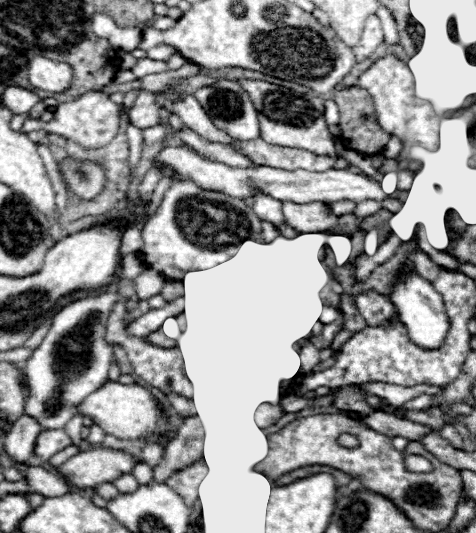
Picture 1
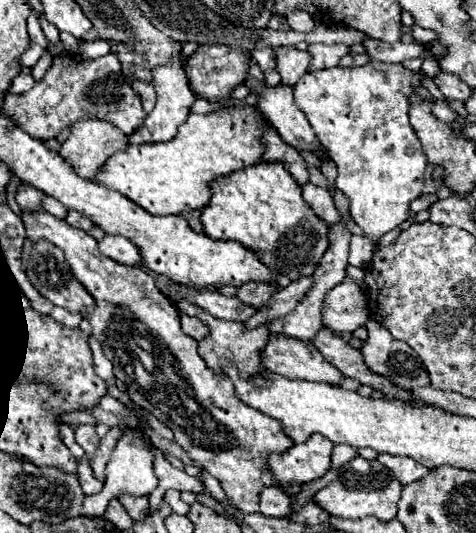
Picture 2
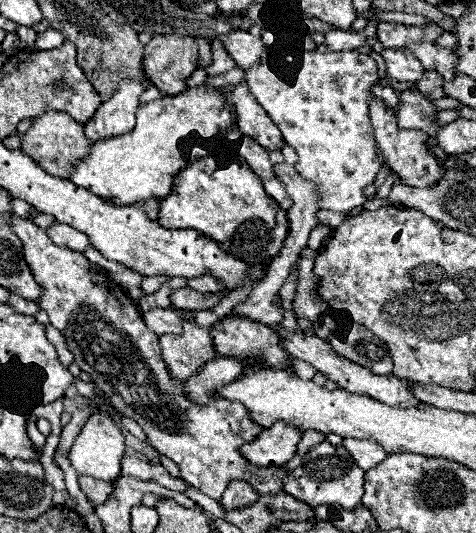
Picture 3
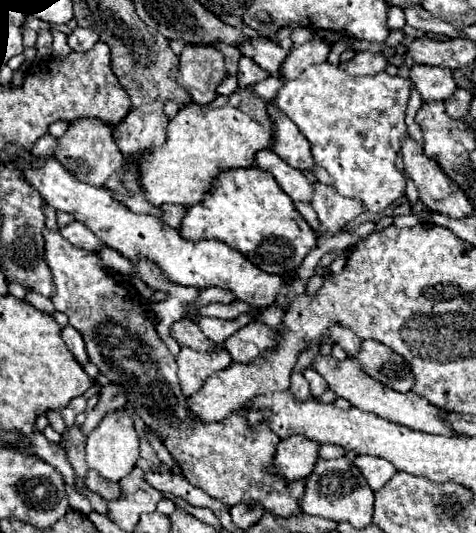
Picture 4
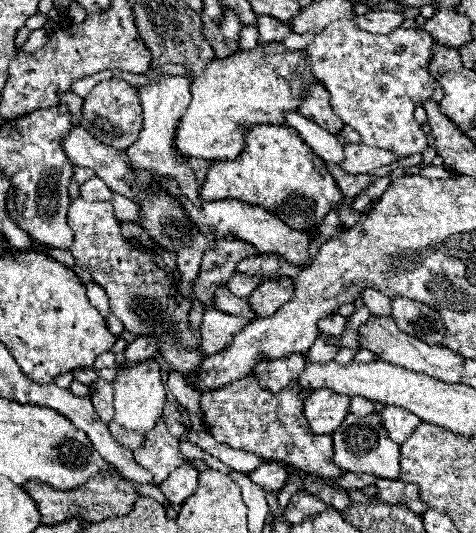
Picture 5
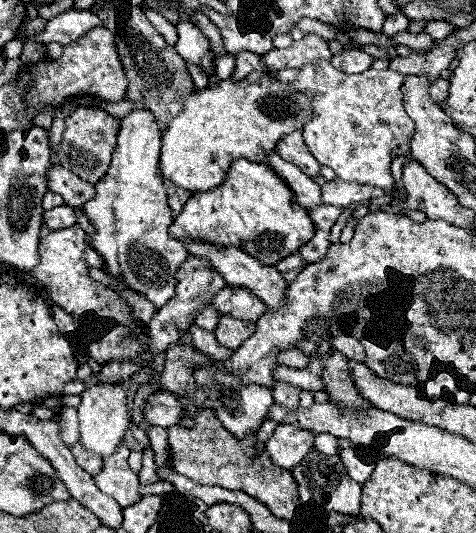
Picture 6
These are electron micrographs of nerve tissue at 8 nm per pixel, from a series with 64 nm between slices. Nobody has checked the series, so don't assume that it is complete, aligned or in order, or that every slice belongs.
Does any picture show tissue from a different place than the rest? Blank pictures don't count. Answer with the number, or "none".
1

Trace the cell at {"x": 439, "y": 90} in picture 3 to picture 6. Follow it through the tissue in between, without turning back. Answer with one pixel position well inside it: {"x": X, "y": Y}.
{"x": 440, "y": 91}

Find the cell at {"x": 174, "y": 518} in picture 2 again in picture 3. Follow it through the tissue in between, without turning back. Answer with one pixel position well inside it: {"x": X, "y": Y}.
{"x": 144, "y": 520}

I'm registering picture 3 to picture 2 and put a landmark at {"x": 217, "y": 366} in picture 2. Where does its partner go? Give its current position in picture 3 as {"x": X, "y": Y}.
{"x": 179, "y": 355}

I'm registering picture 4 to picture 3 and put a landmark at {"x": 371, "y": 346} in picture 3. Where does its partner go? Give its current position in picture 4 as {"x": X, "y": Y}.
{"x": 389, "y": 364}

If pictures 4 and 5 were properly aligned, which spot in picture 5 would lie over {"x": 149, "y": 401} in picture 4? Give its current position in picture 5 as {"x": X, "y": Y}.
{"x": 175, "y": 357}

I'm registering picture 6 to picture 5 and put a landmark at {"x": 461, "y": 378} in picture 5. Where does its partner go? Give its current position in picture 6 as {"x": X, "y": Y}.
{"x": 426, "y": 418}

